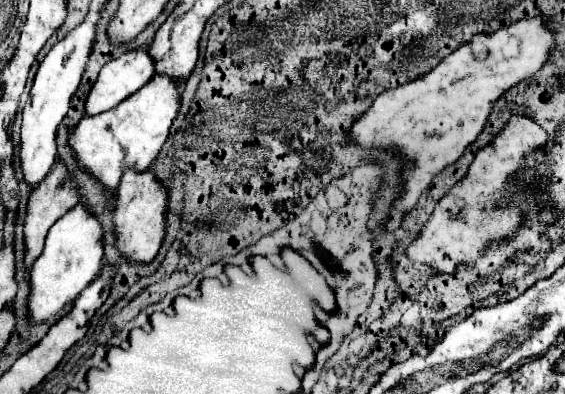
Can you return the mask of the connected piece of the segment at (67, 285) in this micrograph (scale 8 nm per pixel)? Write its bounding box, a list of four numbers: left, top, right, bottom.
[30,200,104,324]

